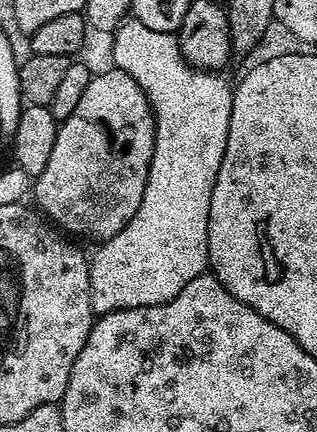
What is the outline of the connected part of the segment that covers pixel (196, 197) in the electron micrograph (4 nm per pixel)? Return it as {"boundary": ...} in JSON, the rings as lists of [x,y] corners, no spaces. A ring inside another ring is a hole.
{"boundary":[[[127,20],[115,31],[113,41],[115,43],[111,46],[111,58],[115,62],[112,63],[129,76],[133,76],[133,80],[137,80],[137,84],[143,90],[143,93],[146,94],[147,100],[151,104],[151,113],[155,116],[155,147],[153,148],[153,156],[151,157],[149,176],[145,184],[145,196],[141,196],[141,208],[137,208],[133,220],[129,220],[129,224],[125,224],[125,228],[121,228],[121,232],[117,232],[117,236],[106,239],[100,245],[103,247],[96,252],[95,258],[93,254],[89,262],[91,268],[91,309],[99,316],[108,314],[114,310],[128,310],[129,308],[137,308],[138,306],[160,306],[163,302],[173,300],[173,296],[177,296],[177,292],[181,292],[181,288],[185,288],[185,284],[189,284],[189,280],[193,280],[208,269],[207,237],[209,236],[209,204],[211,203],[213,184],[217,180],[217,172],[221,168],[221,160],[225,156],[225,144],[229,136],[231,95],[233,93],[232,87],[230,85],[227,87],[226,80],[219,78],[223,76],[206,70],[195,70],[184,60],[183,53],[179,50],[179,39],[175,34],[157,32],[153,28],[145,28],[145,24],[134,20]]]}

